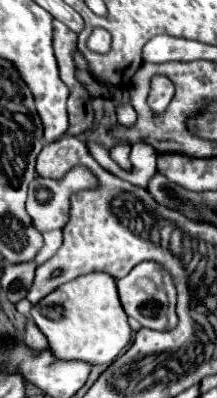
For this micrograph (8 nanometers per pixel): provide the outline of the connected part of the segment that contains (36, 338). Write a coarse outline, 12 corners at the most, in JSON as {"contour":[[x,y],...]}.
{"contour":[[31,318],[25,324],[25,342],[35,350],[47,346],[47,338]]}

